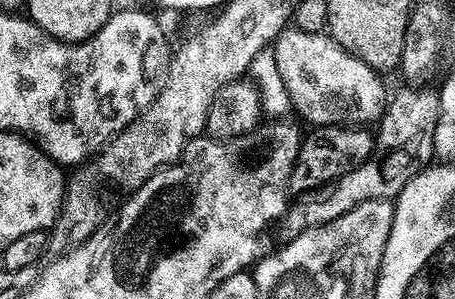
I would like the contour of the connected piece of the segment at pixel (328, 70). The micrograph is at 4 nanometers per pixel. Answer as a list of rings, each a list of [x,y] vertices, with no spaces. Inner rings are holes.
[[[286,27],[272,48],[276,67],[280,67],[280,79],[288,87],[293,112],[311,121],[311,126],[370,127],[382,120],[388,92],[382,86],[378,70],[341,49],[325,32],[306,34],[295,27]]]

